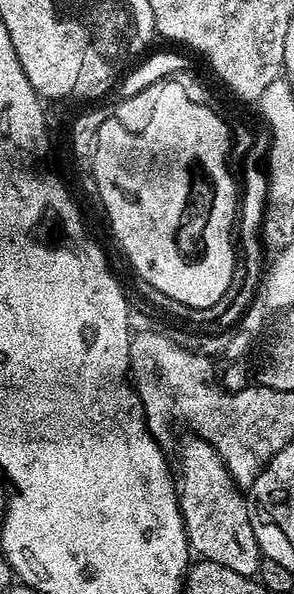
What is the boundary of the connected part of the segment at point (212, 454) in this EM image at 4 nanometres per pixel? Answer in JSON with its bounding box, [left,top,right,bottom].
[179,435,263,578]

